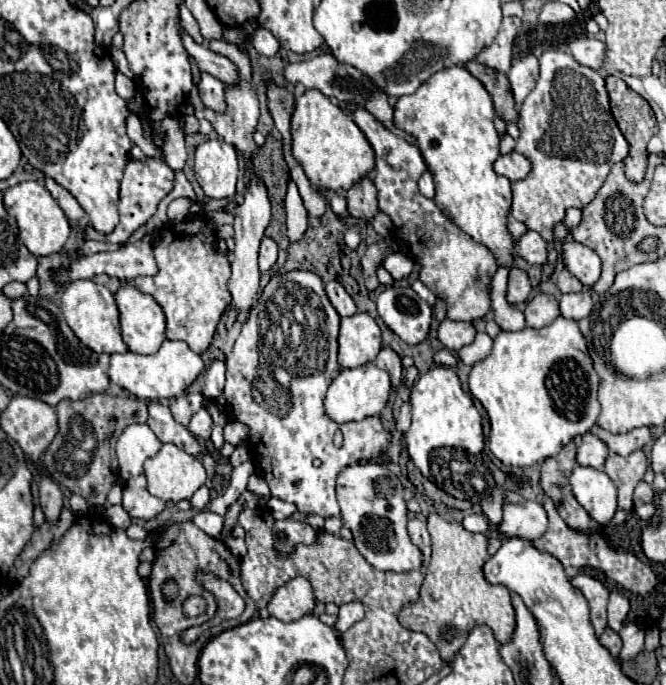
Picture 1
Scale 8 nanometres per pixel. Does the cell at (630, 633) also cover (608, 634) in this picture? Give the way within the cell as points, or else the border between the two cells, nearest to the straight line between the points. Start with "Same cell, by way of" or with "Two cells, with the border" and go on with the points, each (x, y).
Two cells, with the border (618, 632), (618, 634), (621, 636), (621, 639), (623, 640), (623, 646), (618, 659)

